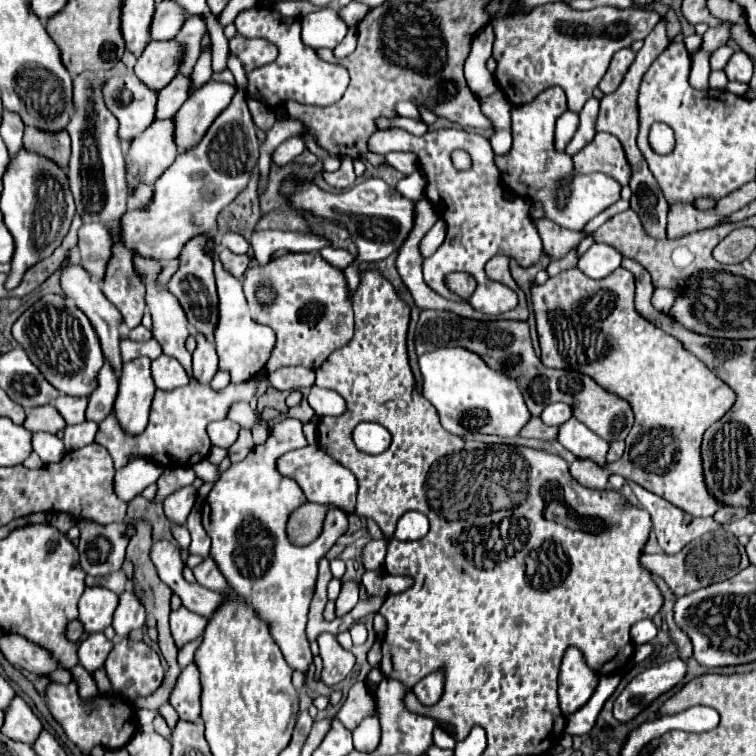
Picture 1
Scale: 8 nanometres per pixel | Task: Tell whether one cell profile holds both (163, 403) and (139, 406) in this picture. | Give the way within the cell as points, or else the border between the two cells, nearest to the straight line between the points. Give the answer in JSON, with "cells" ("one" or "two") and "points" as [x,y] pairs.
{"cells":"two","points":[[113,413],[126,433],[140,435],[148,425],[151,405],[157,389]]}

